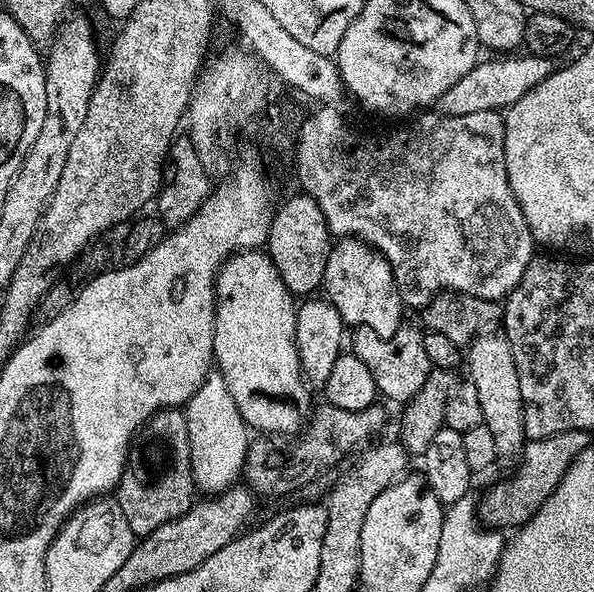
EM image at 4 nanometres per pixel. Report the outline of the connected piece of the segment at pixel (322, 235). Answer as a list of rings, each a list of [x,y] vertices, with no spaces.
[[[297,194],[292,196],[279,211],[277,208],[273,212],[270,235],[264,247],[291,295],[310,297],[321,288],[324,265],[328,265],[330,256],[332,236],[324,221],[324,213],[320,213],[320,205],[316,205],[311,195]]]

